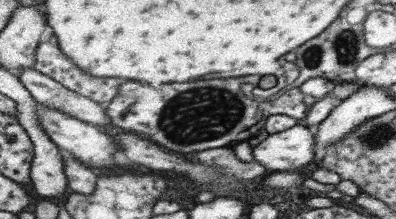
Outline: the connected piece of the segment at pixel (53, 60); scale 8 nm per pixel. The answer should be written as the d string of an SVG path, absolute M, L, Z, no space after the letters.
M56 33L48 41L39 44L34 68L60 82L67 89L105 106L118 96L122 85L127 82L114 77L93 77L80 69L62 51Z

